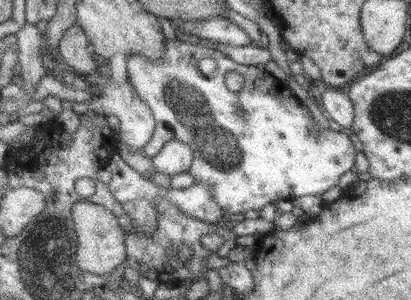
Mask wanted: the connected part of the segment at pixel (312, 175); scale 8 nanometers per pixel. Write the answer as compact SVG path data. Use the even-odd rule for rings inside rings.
M167 39L165 52L161 60L152 61L142 54L131 55L128 59L130 81L144 101L153 109L157 119L156 133L152 141L143 147L146 155L155 158L166 143L176 139L192 146L196 152L196 162L192 173L195 181L213 189L217 202L227 215L244 213L248 209L262 209L266 203L276 199L302 197L303 195L320 195L329 187L337 185L338 177L348 171L354 163L354 147L349 139L349 131L333 131L317 127L318 136L314 138L308 128L314 122L287 83L282 79L258 71L258 66L242 65L228 59L222 51L203 47L198 41L190 43L184 40ZM206 57L217 62L215 70L209 75L200 72L200 61ZM226 72L238 72L244 80L240 91L230 91L224 85Z

